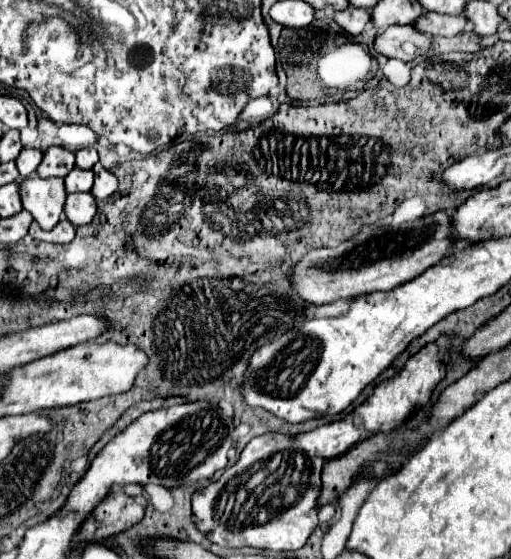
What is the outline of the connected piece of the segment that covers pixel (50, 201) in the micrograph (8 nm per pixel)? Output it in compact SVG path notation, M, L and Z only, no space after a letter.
M57 177L49 179L25 179L21 181L21 201L41 229L53 229L61 219L65 207L65 181Z

